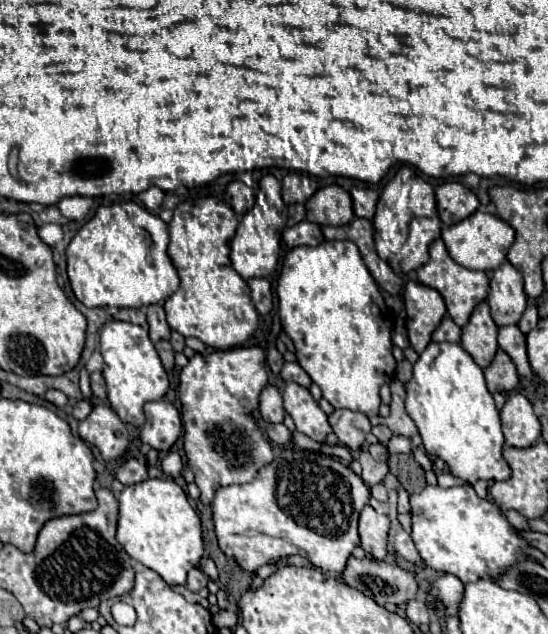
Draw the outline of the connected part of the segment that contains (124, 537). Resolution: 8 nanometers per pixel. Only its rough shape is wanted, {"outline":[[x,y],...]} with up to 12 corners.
{"outline":[[169,478],[125,486],[117,542],[171,586],[203,556],[199,516]]}

